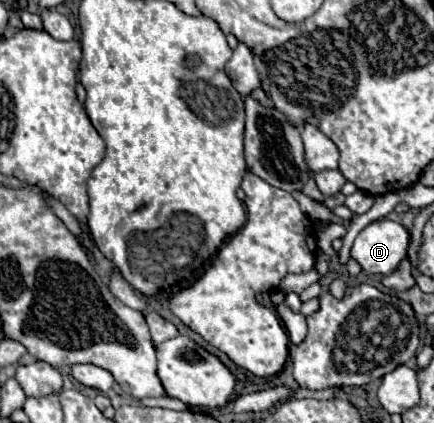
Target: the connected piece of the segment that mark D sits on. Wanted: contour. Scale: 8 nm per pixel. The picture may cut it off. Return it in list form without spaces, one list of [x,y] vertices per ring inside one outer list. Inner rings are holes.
[[[381,218],[359,232],[351,256],[369,274],[391,274],[407,258],[407,248],[407,228],[401,222]]]

